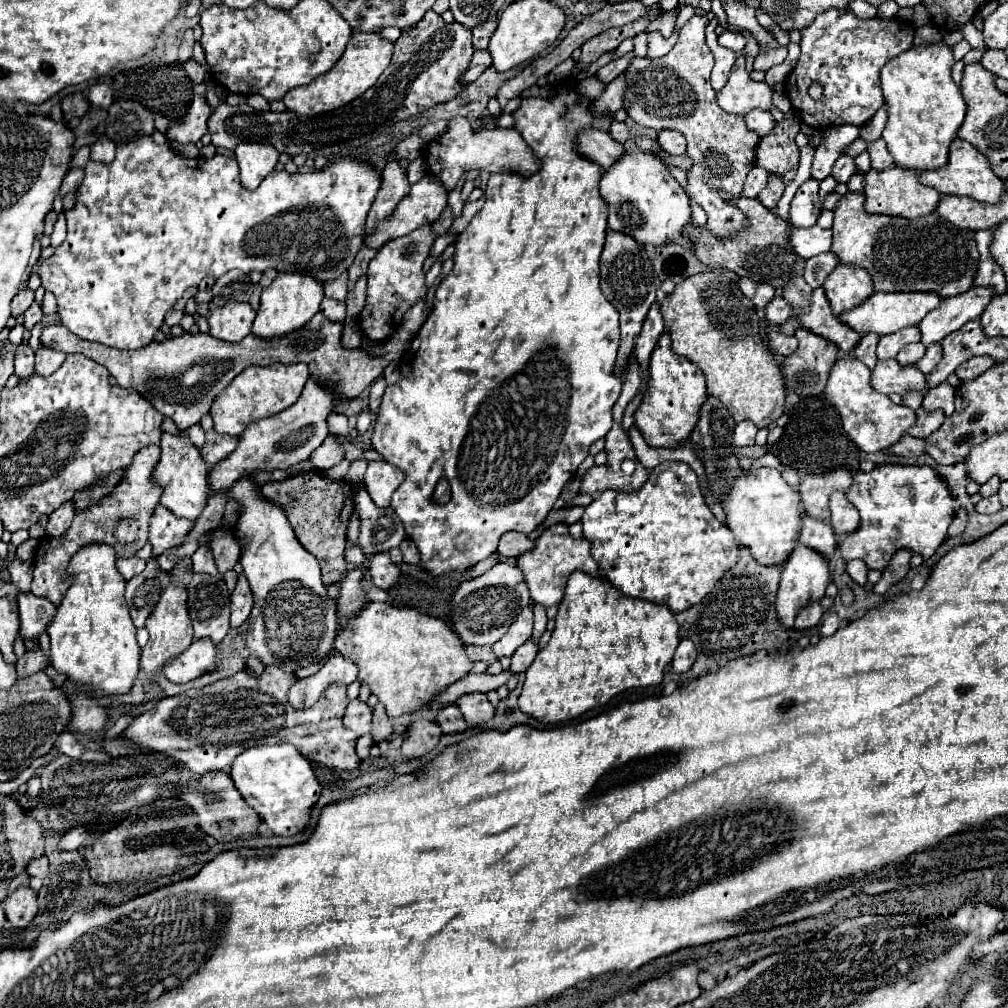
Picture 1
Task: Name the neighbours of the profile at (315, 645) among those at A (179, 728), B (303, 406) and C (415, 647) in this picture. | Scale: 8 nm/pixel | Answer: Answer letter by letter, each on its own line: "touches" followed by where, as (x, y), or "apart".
A: touches (280, 668)
B: touches (238, 479)
C: touches (333, 642)

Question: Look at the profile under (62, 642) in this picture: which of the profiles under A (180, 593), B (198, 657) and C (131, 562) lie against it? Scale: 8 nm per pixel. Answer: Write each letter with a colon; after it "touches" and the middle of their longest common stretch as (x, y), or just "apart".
A: touches (139, 663)
B: apart
C: touches (118, 570)

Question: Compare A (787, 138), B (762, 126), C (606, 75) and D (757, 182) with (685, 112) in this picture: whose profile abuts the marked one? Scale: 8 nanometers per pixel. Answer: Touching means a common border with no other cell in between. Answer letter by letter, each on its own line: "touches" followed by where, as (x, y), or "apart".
A: touches (755, 151)
B: touches (749, 128)
C: touches (628, 63)
D: touches (745, 178)

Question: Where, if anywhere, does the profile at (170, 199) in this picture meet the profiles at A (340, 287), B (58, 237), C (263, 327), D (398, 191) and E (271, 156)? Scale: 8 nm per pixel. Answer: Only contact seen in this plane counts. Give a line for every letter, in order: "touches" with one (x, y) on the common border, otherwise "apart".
A: touches (335, 278)
B: touches (65, 232)
C: touches (302, 274)
D: touches (372, 202)
E: touches (240, 177)

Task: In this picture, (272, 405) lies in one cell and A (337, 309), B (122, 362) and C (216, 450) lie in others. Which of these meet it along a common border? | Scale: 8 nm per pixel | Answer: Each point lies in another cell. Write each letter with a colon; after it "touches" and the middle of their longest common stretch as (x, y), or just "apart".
A: apart
B: touches (259, 365)
C: touches (224, 434)

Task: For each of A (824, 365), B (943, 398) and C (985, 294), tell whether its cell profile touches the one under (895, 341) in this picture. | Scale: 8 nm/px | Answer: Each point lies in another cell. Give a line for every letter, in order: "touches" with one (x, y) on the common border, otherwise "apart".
A: apart
B: apart
C: touches (920, 333)

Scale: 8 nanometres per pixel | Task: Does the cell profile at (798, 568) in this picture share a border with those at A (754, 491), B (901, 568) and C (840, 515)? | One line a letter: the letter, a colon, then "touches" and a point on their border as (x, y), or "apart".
A: touches (791, 554)
B: apart
C: apart

